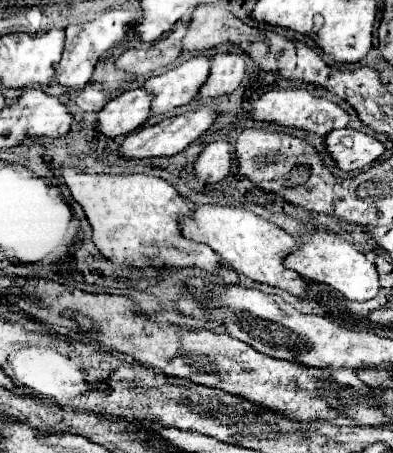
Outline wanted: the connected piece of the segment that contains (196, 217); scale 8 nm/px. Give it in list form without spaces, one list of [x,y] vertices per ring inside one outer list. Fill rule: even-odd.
[[[203,204],[195,208],[193,218],[181,220],[181,230],[189,240],[213,248],[225,260],[225,264],[245,274],[247,278],[261,284],[277,286],[301,300],[307,298],[307,282],[297,272],[283,268],[283,260],[299,248],[295,238],[283,232],[281,228],[277,228],[275,224],[267,222],[265,218],[253,214],[251,210]]]

